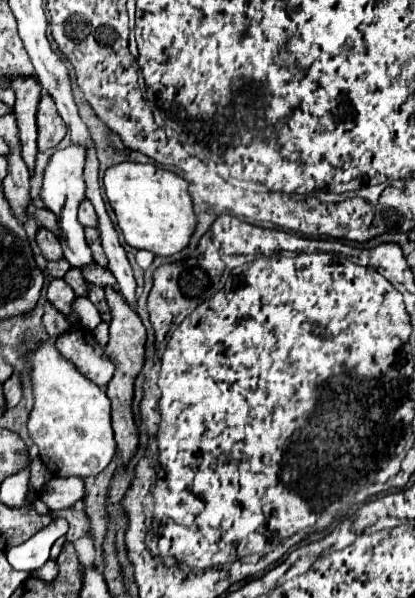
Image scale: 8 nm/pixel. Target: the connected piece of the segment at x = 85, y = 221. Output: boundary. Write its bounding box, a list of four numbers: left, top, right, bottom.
[78,199,98,227]

